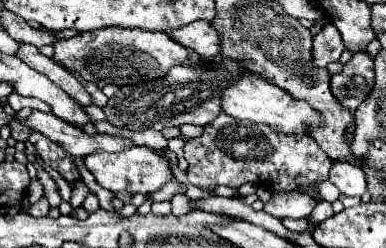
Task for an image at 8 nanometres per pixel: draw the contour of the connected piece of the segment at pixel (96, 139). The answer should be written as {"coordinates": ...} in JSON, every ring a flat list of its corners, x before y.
{"coordinates":[[33,110,31,116,27,116,23,122,27,122,31,130,45,134,49,140,59,144,71,156,87,156,87,154,93,154,95,150,115,152,115,150,123,150,131,146,131,142,123,138,113,138,105,134,89,136,87,132,63,122,61,118,55,118,53,114,45,114,39,110]]}

